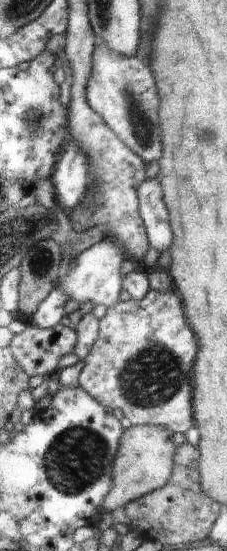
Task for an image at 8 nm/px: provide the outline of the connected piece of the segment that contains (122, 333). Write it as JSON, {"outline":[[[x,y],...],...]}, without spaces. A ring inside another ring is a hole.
{"outline":[[[153,289],[141,299],[135,300],[130,298],[127,301],[119,300],[113,308],[108,308],[105,316],[99,321],[100,327],[98,332],[98,338],[93,344],[90,353],[85,358],[85,366],[79,373],[78,386],[85,392],[88,392],[95,400],[99,401],[105,408],[115,410],[115,408],[123,412],[123,416],[131,422],[133,426],[157,426],[159,428],[167,428],[171,432],[186,432],[193,426],[193,406],[191,406],[191,368],[193,368],[193,362],[195,362],[195,352],[197,352],[197,346],[195,346],[195,336],[193,332],[189,330],[187,322],[185,322],[185,314],[183,314],[183,306],[181,306],[181,300],[175,296],[175,290],[167,290],[167,292],[157,292]]]}

